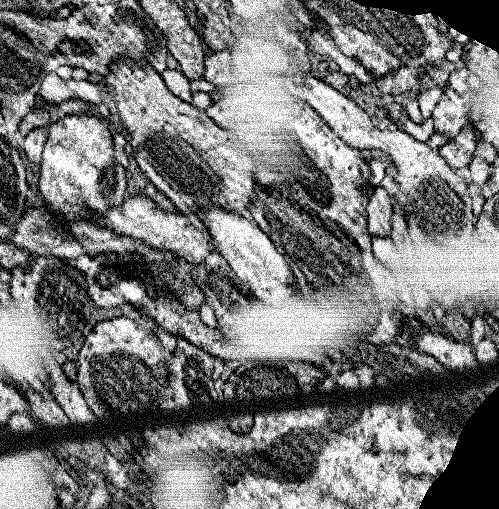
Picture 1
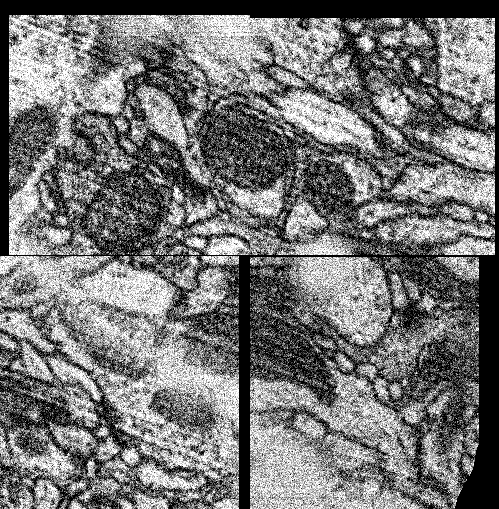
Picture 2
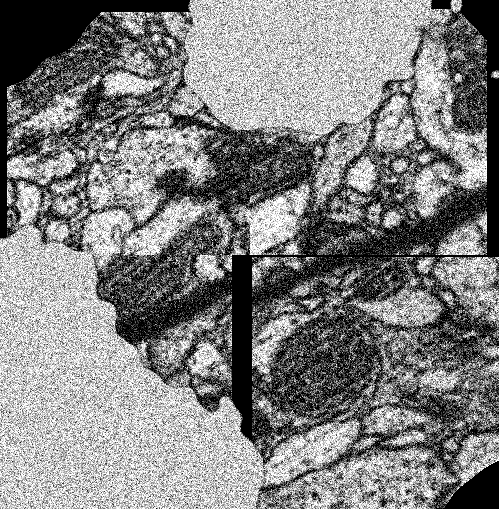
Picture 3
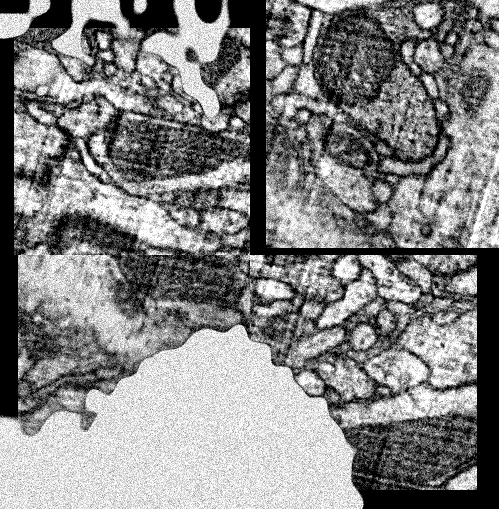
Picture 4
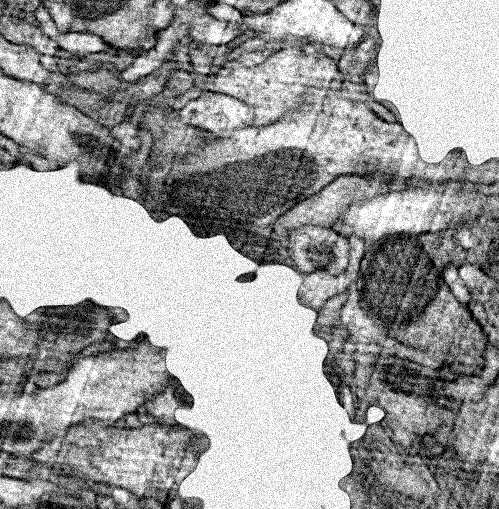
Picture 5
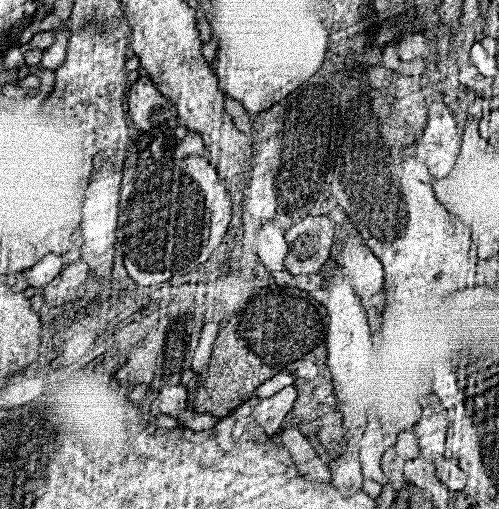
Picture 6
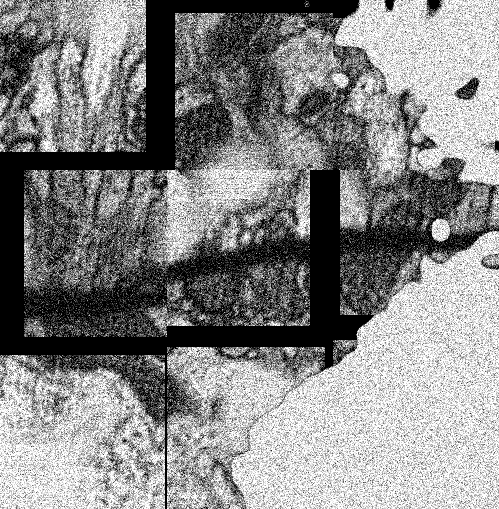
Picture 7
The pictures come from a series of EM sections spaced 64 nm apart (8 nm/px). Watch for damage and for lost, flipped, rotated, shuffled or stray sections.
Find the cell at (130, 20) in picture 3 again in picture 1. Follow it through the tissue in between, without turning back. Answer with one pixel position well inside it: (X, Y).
(451, 115)

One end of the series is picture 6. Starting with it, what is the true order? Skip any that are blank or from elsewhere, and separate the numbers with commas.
6, 5, 4, 3, 2, 1, 7

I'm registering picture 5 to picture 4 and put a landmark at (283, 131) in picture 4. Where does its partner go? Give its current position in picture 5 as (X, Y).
(333, 362)

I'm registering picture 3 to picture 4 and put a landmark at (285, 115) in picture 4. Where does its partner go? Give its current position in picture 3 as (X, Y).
(325, 301)

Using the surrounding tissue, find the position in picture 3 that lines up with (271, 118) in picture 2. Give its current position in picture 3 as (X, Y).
(327, 414)

